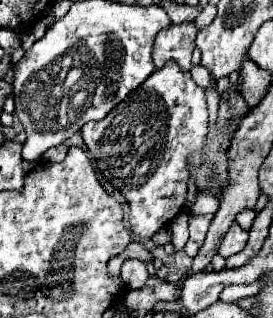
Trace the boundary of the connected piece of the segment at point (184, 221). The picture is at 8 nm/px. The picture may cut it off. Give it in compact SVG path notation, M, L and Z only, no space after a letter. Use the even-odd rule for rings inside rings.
M180 213L174 221L172 221L172 245L176 249L184 249L188 241L188 213Z

